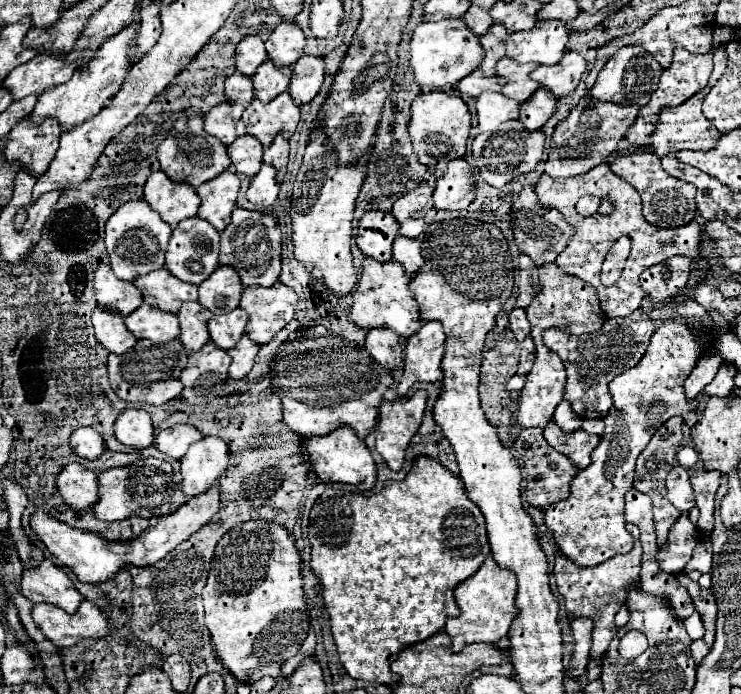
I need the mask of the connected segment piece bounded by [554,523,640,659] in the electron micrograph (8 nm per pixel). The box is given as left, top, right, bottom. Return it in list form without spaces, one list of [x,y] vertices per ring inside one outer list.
[[[626,523],[626,529],[634,537],[634,547],[626,555],[612,557],[610,561],[604,561],[602,565],[596,567],[580,567],[562,553],[556,555],[554,559],[554,575],[556,575],[556,585],[560,595],[566,601],[566,609],[570,617],[590,617],[594,621],[592,629],[592,649],[590,657],[598,659],[606,653],[608,645],[612,639],[618,635],[618,627],[614,625],[614,615],[616,611],[626,605],[628,593],[638,591],[638,575],[640,575],[640,543],[638,543],[638,527],[632,523]]]

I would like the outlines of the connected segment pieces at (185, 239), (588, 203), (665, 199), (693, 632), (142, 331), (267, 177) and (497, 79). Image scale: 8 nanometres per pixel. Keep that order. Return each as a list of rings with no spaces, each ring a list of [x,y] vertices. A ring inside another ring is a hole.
[[[190,217],[178,223],[178,227],[172,233],[172,239],[168,243],[166,251],[166,269],[176,275],[182,281],[188,283],[202,283],[204,279],[210,277],[210,273],[216,271],[218,267],[218,253],[220,253],[220,235],[218,231],[206,223],[206,219],[200,217]]]
[[[584,196],[579,199],[576,209],[580,215],[592,215],[597,213],[600,206],[600,199],[594,196]]]
[[[642,147],[638,151],[630,151],[624,155],[610,155],[608,163],[616,175],[620,175],[624,181],[628,181],[640,193],[644,217],[652,225],[678,227],[678,225],[686,225],[694,219],[694,215],[696,215],[696,203],[694,203],[696,191],[694,191],[694,187],[686,181],[678,181],[672,175],[668,175],[660,167],[658,155],[654,155],[650,149]]]
[[[696,611],[688,619],[684,619],[682,625],[688,631],[690,639],[700,639],[704,635],[704,625],[702,625],[702,619],[700,619],[700,615]]]
[[[148,303],[126,315],[124,323],[136,339],[150,339],[152,343],[168,343],[180,335],[178,317],[158,307],[150,307]]]
[[[268,163],[262,165],[256,177],[252,177],[250,187],[246,191],[246,199],[256,205],[270,207],[278,197],[278,183],[276,183],[276,171]]]
[[[480,69],[472,71],[470,75],[466,75],[464,79],[458,81],[458,91],[462,95],[470,95],[470,97],[478,97],[482,95],[484,91],[500,91],[504,85],[504,79],[500,75],[494,75],[494,77],[484,77]]]

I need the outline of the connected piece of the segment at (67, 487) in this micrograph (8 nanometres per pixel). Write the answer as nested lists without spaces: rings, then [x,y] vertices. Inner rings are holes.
[[[70,463],[56,479],[58,491],[66,505],[74,509],[92,507],[98,503],[98,475],[80,463]]]

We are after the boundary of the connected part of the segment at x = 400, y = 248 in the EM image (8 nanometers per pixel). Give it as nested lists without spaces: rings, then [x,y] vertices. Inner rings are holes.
[[[398,235],[398,239],[394,239],[394,261],[398,261],[408,273],[422,267],[424,259],[420,255],[420,241]]]

